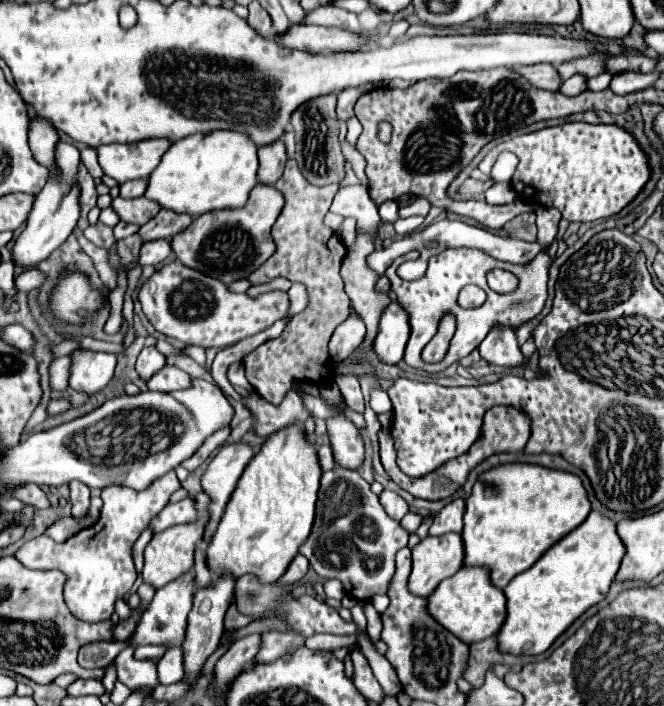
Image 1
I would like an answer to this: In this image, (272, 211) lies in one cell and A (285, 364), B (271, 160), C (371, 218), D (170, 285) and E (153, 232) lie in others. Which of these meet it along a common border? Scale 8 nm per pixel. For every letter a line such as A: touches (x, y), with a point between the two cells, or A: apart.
A: touches (271, 229)
B: touches (265, 184)
C: apart
D: touches (202, 271)
E: touches (183, 229)

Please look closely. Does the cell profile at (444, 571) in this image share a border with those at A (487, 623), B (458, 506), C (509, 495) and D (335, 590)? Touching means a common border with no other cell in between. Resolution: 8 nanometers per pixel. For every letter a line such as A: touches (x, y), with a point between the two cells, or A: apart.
A: touches (442, 581)
B: touches (444, 533)
C: touches (463, 548)
D: apart

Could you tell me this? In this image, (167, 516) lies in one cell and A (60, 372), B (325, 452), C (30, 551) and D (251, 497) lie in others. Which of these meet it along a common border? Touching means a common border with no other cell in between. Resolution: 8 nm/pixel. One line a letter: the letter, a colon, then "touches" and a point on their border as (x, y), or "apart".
A: apart
B: apart
C: touches (157, 515)
D: apart

